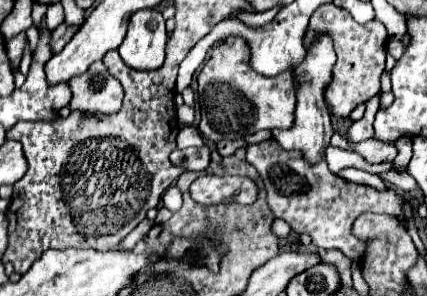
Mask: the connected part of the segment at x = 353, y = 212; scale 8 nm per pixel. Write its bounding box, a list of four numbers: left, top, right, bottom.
[246,138,400,260]

